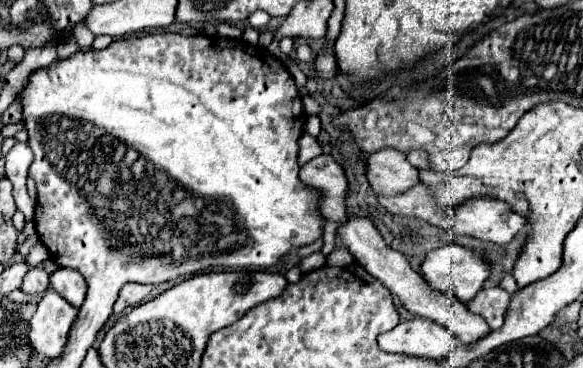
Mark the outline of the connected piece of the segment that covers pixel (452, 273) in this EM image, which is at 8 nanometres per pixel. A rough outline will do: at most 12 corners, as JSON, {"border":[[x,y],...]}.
{"border":[[459,244],[431,250],[425,282],[469,302],[489,264]]}

